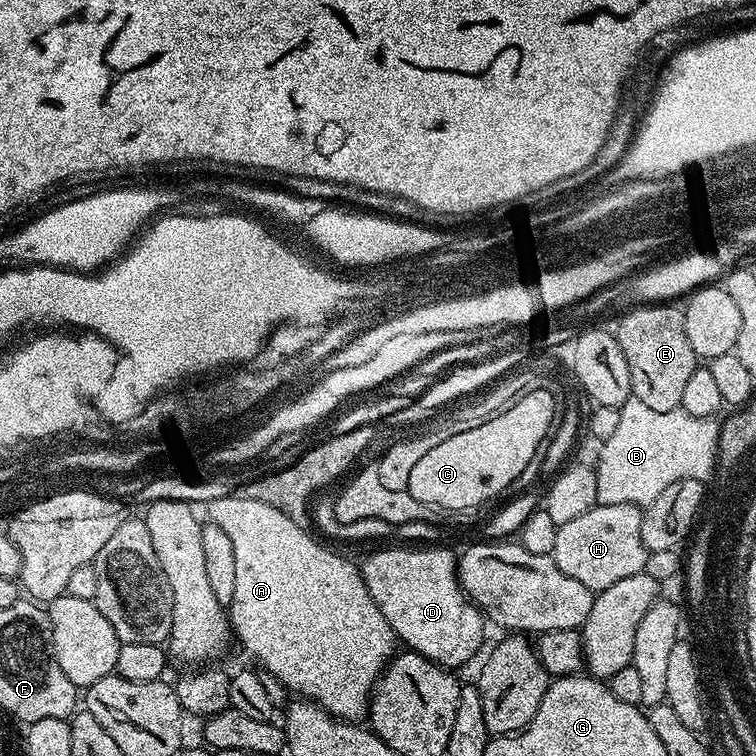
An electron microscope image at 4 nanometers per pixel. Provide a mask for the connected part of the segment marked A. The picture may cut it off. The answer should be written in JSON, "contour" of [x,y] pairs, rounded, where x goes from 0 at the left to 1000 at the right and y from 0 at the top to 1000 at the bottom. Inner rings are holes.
{"contour":[[[320,653],[288,659],[272,668],[274,687],[294,696],[310,721],[310,791],[304,824],[311,845],[340,873],[343,882],[362,892],[382,917],[411,926],[448,952],[476,955],[487,947],[487,929],[497,901],[513,882],[526,848],[511,812],[489,791],[484,770],[468,745],[411,714],[378,680],[352,664],[336,664]]]}

